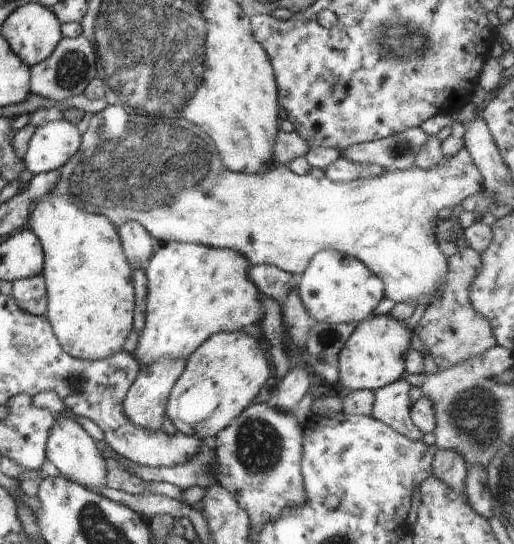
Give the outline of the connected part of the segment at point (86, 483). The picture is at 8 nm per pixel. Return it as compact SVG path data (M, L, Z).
M65 411L57 417L57 422L50 428L46 442L47 458L58 468L60 473L74 483L82 487L106 486L107 463L102 453L96 447L96 442L86 433L86 430L78 423L74 413Z

